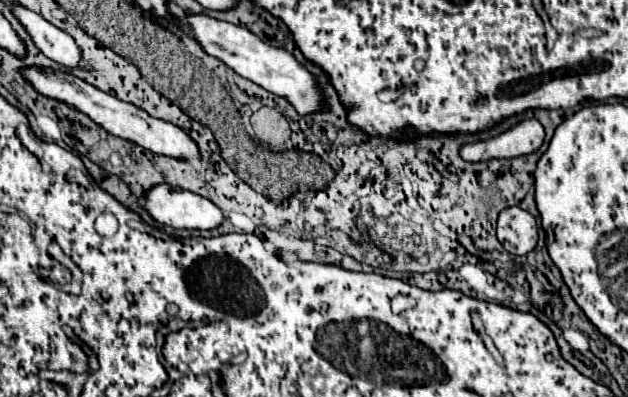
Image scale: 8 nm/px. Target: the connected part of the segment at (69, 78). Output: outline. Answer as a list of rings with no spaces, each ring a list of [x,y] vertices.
[[[27,68],[23,72],[25,72],[25,78],[35,86],[37,92],[77,108],[79,112],[87,114],[97,124],[101,124],[107,132],[111,132],[111,134],[115,134],[119,138],[131,140],[131,142],[135,142],[135,144],[139,144],[139,146],[143,146],[147,150],[151,150],[153,154],[163,154],[163,156],[171,156],[171,158],[177,158],[177,160],[193,160],[193,158],[199,160],[201,158],[199,156],[199,146],[179,126],[157,120],[157,118],[149,116],[145,110],[141,110],[141,108],[137,108],[137,106],[133,106],[129,102],[117,100],[115,96],[109,96],[109,94],[97,90],[95,86],[83,82],[81,78],[77,78],[77,76],[69,74],[69,72],[39,70],[39,68]]]

